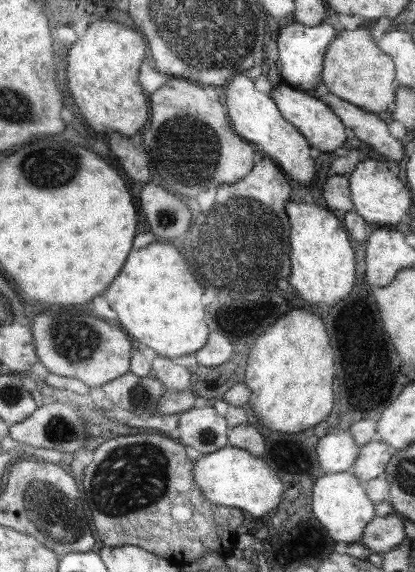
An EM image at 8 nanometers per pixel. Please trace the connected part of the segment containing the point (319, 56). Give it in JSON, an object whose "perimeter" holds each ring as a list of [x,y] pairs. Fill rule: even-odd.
{"perimeter":[[[326,20],[316,26],[293,23],[278,30],[277,52],[274,73],[276,79],[292,88],[314,93],[316,86],[323,80],[322,62],[327,54],[330,42],[336,38],[336,30]]]}

